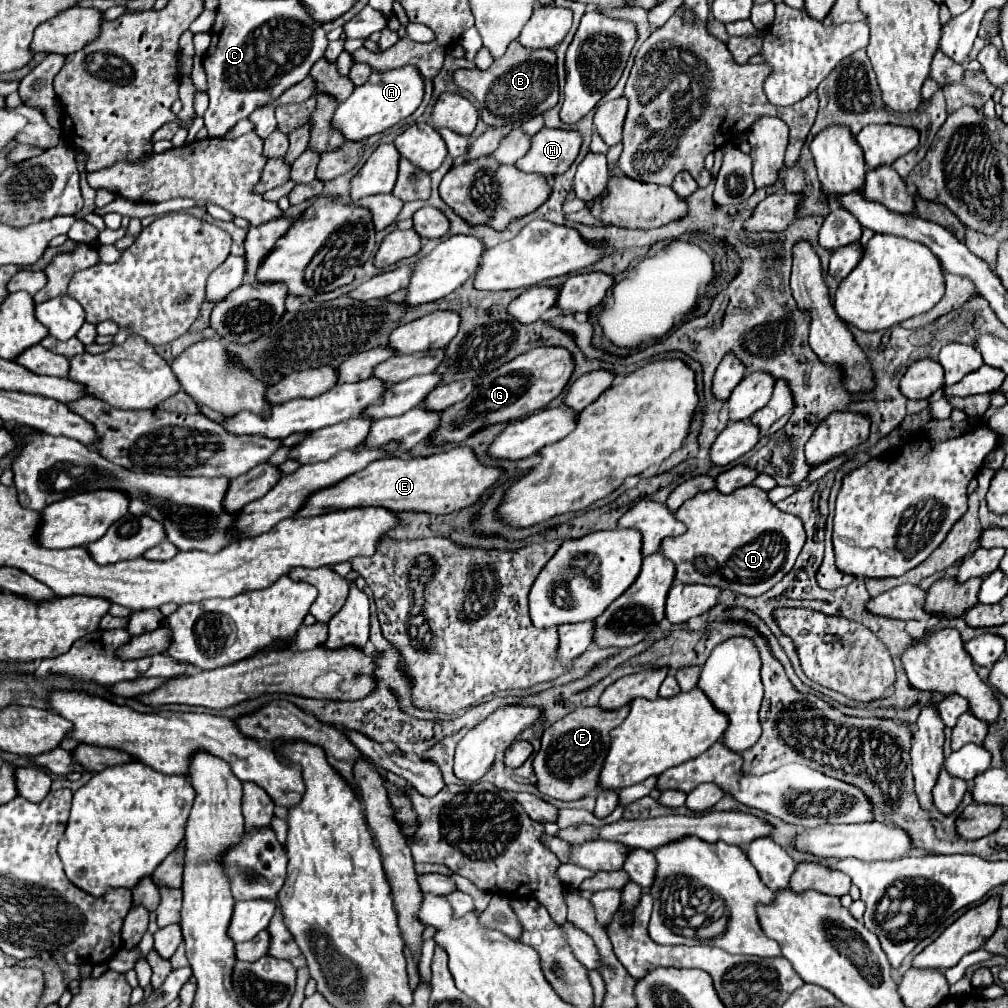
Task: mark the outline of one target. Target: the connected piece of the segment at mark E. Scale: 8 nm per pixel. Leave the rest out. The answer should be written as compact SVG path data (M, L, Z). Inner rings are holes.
M460 446L426 458L380 458L368 464L364 470L350 474L342 482L312 494L296 516L316 516L330 510L354 506L384 506L394 512L414 510L430 514L450 514L476 504L480 496L500 480L502 474L504 468L484 466L474 450L468 446Z

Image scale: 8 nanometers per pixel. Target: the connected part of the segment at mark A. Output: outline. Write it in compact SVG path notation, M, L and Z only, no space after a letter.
M414 66L396 68L390 72L372 72L368 82L356 86L350 98L346 98L336 114L332 124L344 134L346 140L364 140L372 134L384 132L402 118L408 118L424 98L424 78Z

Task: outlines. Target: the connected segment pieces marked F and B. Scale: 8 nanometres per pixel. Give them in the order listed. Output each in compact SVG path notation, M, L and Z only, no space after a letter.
M630 704L614 712L604 712L598 706L578 708L546 728L542 748L534 758L538 790L556 800L580 800L588 794L596 794L598 772L602 770L602 762L606 762L606 752L610 750L610 730L622 724L622 720L628 716L628 706Z
M518 40L510 44L502 60L494 60L488 70L454 72L454 84L468 90L480 104L480 116L494 128L518 128L522 122L554 108L558 104L558 76L556 76L556 52L550 48L522 48Z

